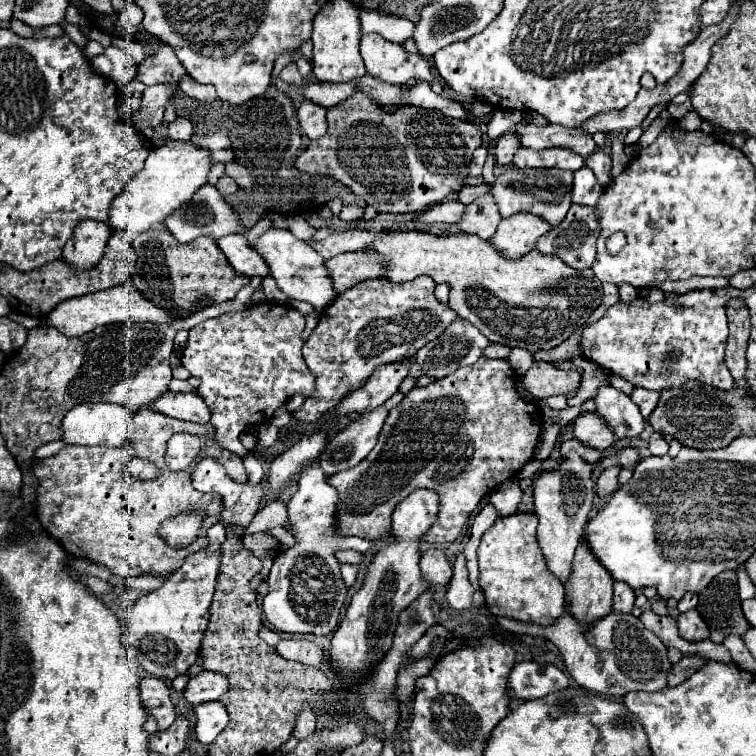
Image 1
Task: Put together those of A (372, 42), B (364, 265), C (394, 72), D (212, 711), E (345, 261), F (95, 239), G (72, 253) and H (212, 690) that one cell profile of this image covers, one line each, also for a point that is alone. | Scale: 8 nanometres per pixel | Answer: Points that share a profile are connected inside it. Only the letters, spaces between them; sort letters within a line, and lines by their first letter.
A C
B E
D
F G
H

